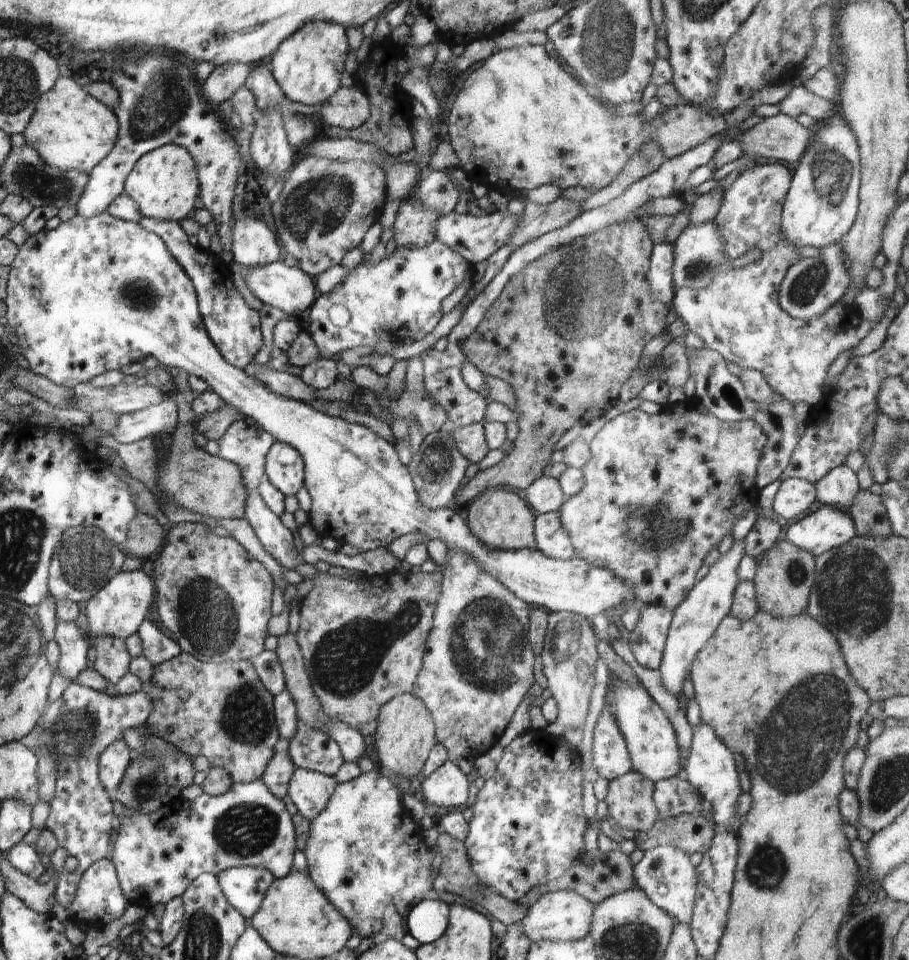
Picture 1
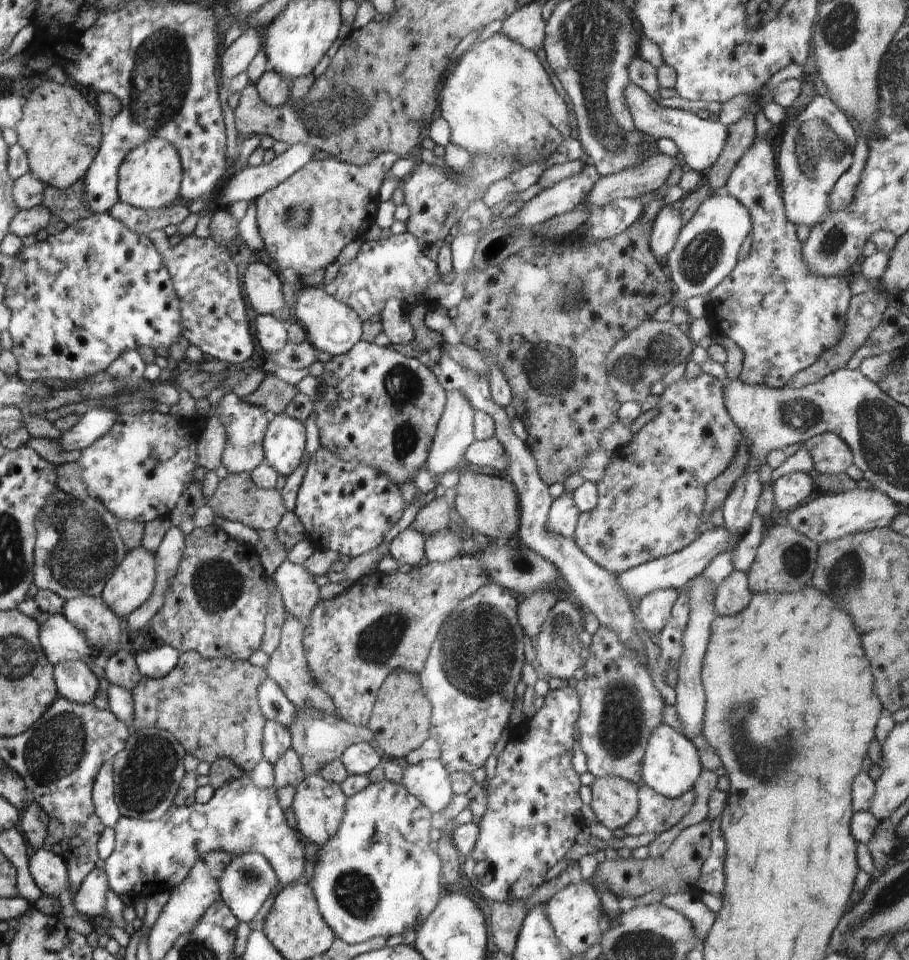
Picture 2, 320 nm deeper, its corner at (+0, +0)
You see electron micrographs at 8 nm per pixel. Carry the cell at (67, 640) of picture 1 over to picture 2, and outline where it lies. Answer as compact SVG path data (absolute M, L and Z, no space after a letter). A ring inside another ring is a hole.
M84 661L54 665L58 694L73 703L92 703L98 693L98 680Z

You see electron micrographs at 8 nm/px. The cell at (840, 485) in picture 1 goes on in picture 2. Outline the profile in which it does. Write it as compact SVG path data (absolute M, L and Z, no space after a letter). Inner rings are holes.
M827 432L813 436L803 446L812 457L814 473L844 473L853 464L850 447L836 433Z

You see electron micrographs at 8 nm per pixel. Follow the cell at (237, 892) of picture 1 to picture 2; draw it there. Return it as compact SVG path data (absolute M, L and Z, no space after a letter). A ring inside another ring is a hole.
M252 851L234 857L224 869L219 882L221 899L239 922L243 923L254 920L262 904L278 884L272 865L260 853Z

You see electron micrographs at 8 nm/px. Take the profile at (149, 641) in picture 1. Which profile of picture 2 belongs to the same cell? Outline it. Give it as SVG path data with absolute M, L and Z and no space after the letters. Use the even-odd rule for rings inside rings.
M164 645L155 650L140 652L134 657L140 676L161 679L174 670L180 658L179 654L175 648Z

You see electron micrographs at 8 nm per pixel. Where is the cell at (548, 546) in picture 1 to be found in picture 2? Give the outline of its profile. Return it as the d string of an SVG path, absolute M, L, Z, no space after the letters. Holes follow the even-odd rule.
M564 491L552 501L547 529L572 539L575 533L578 517L581 512L576 508L572 493Z

